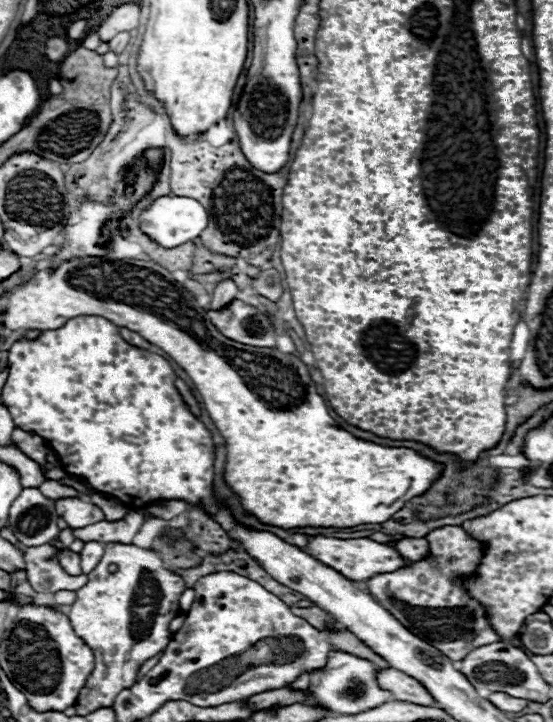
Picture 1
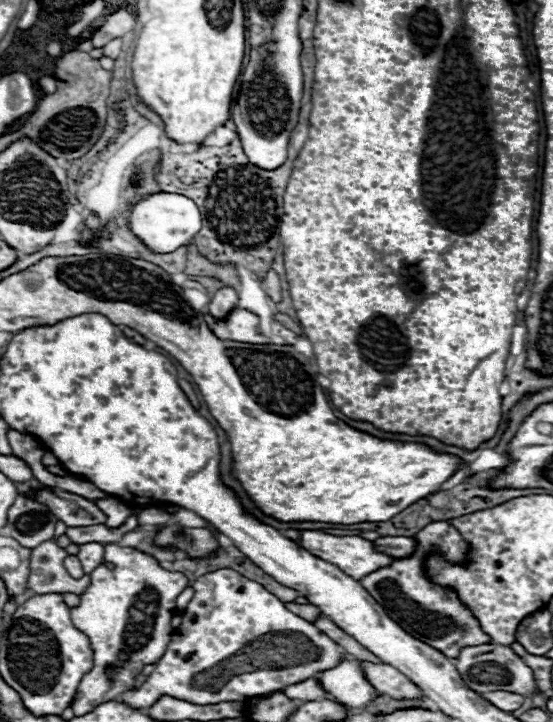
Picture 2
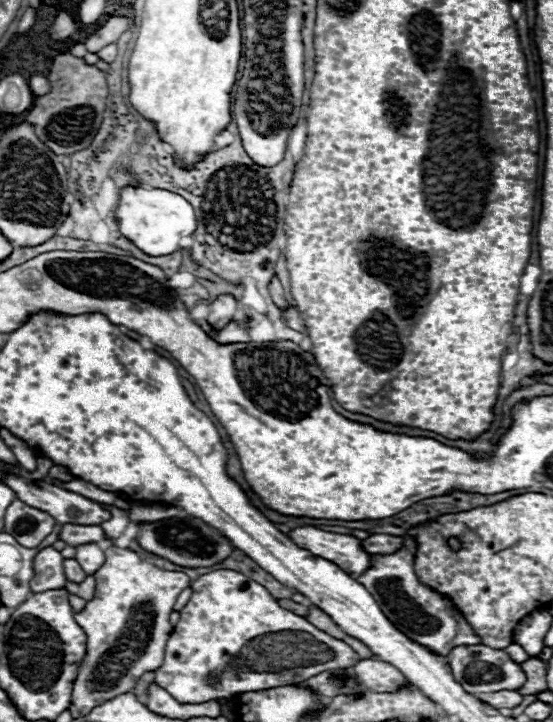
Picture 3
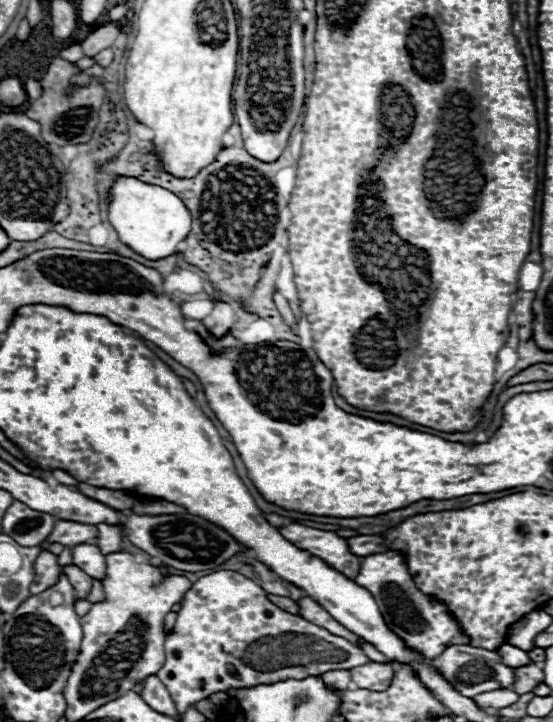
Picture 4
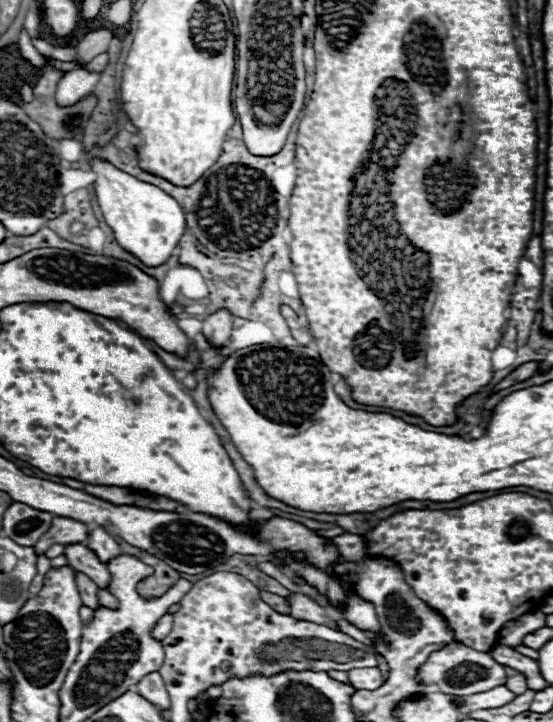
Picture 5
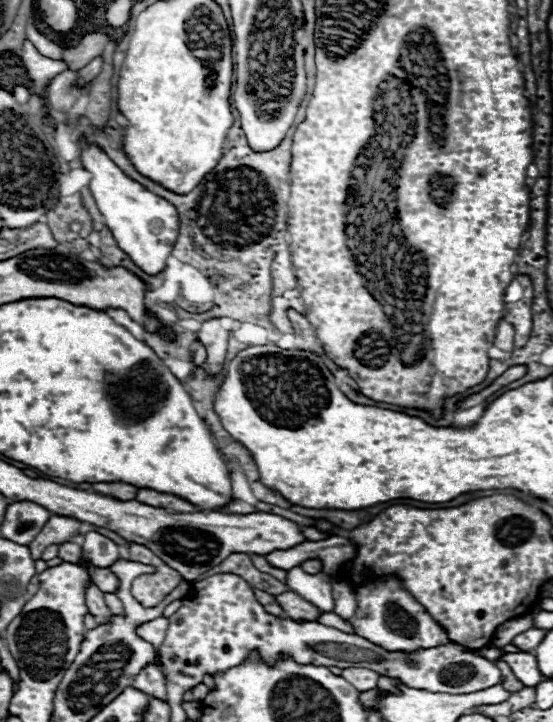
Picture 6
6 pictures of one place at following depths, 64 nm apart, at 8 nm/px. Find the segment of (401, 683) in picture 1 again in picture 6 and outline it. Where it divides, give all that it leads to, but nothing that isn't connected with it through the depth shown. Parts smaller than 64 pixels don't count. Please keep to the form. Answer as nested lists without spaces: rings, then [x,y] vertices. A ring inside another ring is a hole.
[[[346,668],[346,670],[342,670],[342,676],[344,676],[354,688],[358,688],[360,692],[376,688],[376,686],[378,686],[378,678],[380,678],[378,672],[368,670],[368,668]]]

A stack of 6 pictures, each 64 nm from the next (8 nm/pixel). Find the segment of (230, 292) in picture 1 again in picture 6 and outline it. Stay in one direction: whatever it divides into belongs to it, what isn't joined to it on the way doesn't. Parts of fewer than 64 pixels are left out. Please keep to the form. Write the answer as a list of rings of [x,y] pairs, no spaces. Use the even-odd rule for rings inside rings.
[[[210,318],[202,324],[200,332],[198,332],[198,338],[200,342],[206,346],[208,350],[208,358],[212,358],[210,362],[204,364],[206,370],[210,372],[220,372],[222,366],[224,366],[224,360],[226,360],[226,346],[228,346],[228,330],[224,330],[220,326],[220,318]]]

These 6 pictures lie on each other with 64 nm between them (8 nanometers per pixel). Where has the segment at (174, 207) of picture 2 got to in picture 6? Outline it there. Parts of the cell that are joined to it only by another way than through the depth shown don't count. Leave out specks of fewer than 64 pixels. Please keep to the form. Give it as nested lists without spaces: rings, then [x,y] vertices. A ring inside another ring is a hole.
[[[90,144],[82,150],[82,166],[92,174],[90,192],[98,204],[100,214],[106,220],[106,226],[112,230],[114,240],[118,242],[120,250],[124,250],[134,264],[138,264],[146,274],[156,274],[164,270],[166,258],[172,254],[180,216],[174,204],[162,200],[158,194],[150,192],[136,180],[128,178],[98,146]]]

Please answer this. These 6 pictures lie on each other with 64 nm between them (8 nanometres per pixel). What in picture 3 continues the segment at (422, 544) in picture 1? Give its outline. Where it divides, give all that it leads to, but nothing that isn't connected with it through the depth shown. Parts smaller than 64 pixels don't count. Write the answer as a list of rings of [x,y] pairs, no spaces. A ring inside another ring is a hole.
[[[374,534],[366,540],[362,540],[364,550],[370,554],[394,554],[404,546],[402,536],[390,536],[390,534]]]

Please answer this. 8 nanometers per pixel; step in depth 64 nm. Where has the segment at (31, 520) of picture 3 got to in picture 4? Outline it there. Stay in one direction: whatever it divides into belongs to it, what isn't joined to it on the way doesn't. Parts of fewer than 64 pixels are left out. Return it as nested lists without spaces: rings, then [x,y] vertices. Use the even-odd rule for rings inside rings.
[[[14,500],[2,518],[2,532],[12,536],[20,546],[26,544],[38,546],[52,532],[56,518],[38,510],[28,508],[26,504]]]

